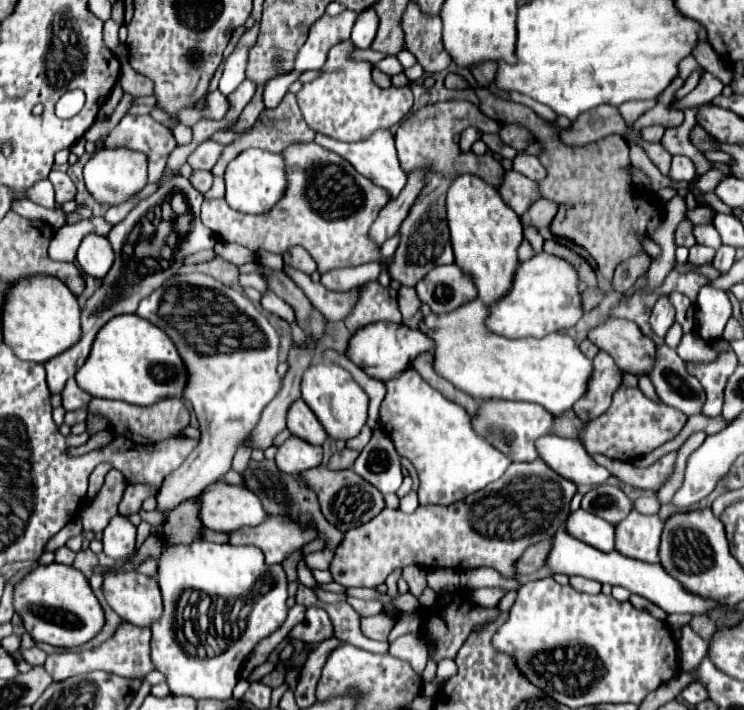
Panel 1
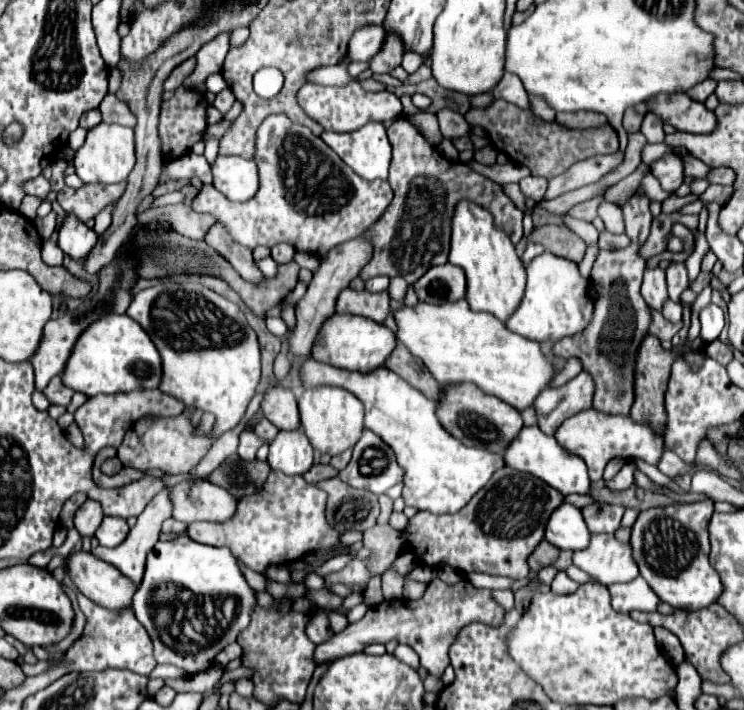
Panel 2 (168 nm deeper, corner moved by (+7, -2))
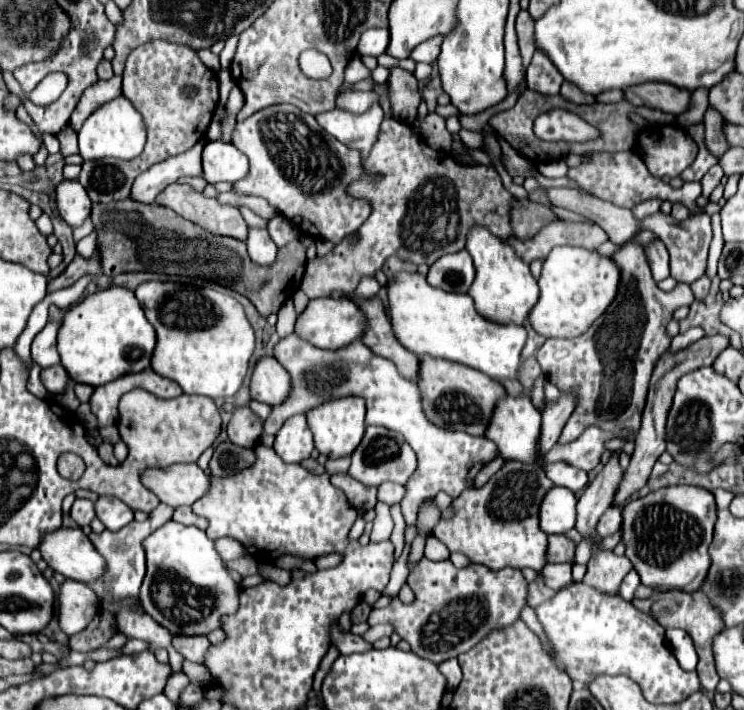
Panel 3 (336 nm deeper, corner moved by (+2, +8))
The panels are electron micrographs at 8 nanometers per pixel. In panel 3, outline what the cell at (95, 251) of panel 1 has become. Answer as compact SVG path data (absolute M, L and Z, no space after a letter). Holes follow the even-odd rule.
M61 180L55 186L55 202L61 218L69 226L81 226L91 214L91 200L77 180Z

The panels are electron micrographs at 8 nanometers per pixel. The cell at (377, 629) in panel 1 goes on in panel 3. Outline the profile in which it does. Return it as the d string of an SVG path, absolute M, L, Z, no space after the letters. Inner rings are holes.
M421 558L413 568L413 592L415 600L411 604L401 604L399 598L393 598L389 606L373 608L369 626L391 622L395 632L411 644L411 650L433 664L457 658L479 644L489 632L511 626L527 606L527 580L521 570L501 568L491 572L477 564L459 570L451 560L431 562Z

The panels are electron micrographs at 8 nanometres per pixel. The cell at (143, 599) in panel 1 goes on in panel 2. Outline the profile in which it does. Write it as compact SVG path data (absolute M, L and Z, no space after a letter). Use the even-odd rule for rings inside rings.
M80 550L66 558L66 568L78 590L98 606L116 612L132 606L132 596L138 586L108 562Z

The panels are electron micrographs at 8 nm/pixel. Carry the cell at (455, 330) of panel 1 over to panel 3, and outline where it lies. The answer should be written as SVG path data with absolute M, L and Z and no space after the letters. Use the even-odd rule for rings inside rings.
M397 272L385 286L389 298L389 318L395 338L413 354L431 354L485 372L493 380L515 378L521 350L527 340L523 326L501 326L475 312L469 294L451 294L431 286L419 272Z

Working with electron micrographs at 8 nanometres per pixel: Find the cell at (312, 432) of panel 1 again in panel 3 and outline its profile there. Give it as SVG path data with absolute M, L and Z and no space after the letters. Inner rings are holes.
M263 356L253 368L249 390L253 400L275 406L287 398L287 392L291 392L291 378L273 356Z

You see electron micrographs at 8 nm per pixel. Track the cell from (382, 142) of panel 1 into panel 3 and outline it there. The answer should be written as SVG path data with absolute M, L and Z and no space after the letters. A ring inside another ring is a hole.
M375 102L363 114L353 114L341 108L333 108L315 116L319 126L327 130L341 144L361 150L363 158L371 150L375 136L379 134L379 126L383 122L383 110Z

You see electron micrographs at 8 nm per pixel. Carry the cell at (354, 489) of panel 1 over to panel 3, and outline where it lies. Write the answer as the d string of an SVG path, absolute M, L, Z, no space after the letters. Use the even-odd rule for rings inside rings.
M333 474L331 484L341 488L357 510L371 510L377 504L377 488L371 488L371 486L367 488L365 484L357 482L349 474Z

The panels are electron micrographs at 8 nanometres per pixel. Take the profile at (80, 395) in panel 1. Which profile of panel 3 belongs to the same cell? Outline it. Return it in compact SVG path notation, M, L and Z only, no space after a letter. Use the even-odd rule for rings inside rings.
M55 364L51 368L41 370L41 382L51 394L61 394L67 380L69 380L69 374L65 372L65 368L61 364Z

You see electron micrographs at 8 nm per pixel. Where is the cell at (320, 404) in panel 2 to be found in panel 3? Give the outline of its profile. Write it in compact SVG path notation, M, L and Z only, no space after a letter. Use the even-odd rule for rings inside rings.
M347 396L343 400L331 400L329 404L313 408L311 412L307 412L307 424L313 432L315 448L319 450L319 454L325 454L327 458L351 456L353 450L359 446L363 434L365 434L365 404L363 404L363 398Z

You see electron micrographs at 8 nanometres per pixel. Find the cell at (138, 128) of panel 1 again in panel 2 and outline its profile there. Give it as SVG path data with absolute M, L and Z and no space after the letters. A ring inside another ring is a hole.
M112 202L112 204L108 204L106 208L104 208L104 212L100 212L96 218L94 218L94 228L96 228L96 232L98 234L102 234L108 226L110 226L110 218L112 218L112 212L114 212L114 208L116 208L116 202Z

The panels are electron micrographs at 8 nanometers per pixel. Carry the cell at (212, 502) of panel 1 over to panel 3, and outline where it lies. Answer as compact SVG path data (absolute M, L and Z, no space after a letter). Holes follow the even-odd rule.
M179 462L167 468L147 468L141 482L171 508L185 504L191 506L209 488L209 476L193 462Z

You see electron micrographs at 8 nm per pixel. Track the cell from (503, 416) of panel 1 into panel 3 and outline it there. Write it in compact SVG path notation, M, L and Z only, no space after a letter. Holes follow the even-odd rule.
M427 354L419 356L419 376L415 382L421 392L423 412L431 424L445 430L461 430L473 436L485 434L495 402L505 396L503 386L483 372Z

